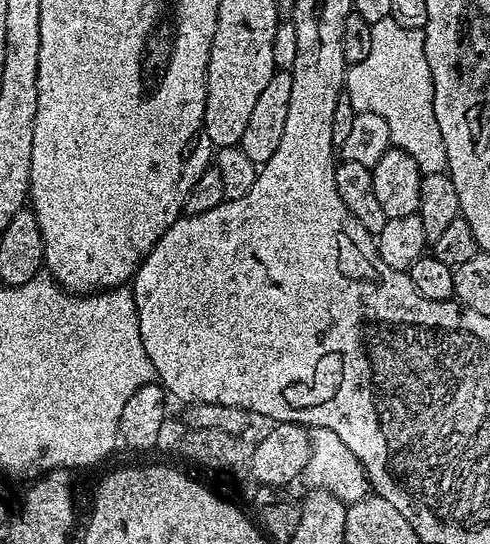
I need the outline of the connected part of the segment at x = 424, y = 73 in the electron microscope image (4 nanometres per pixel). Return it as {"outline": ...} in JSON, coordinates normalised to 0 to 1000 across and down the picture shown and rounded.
{"outline":[[[802,33],[757,42],[755,51],[759,85],[751,90],[751,105],[743,105],[743,112],[733,116],[712,118],[706,134],[702,171],[716,182],[718,200],[724,206],[767,208],[767,215],[784,215],[784,222],[792,222],[798,265],[835,281],[841,296],[849,296],[853,316],[861,324],[908,316],[910,276],[906,252],[898,252],[898,228],[890,222],[882,127],[873,127],[873,105],[865,97],[867,63],[849,51],[816,51]]]}

